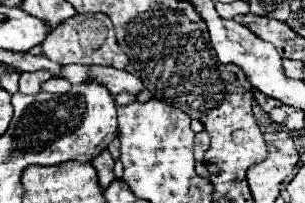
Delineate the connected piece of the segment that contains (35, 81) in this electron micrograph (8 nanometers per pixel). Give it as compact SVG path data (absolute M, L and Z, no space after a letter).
M37 70L37 72L31 72L31 74L21 74L21 80L19 80L19 92L23 94L37 94L41 92L41 84L45 80L53 78L51 72L47 70Z

